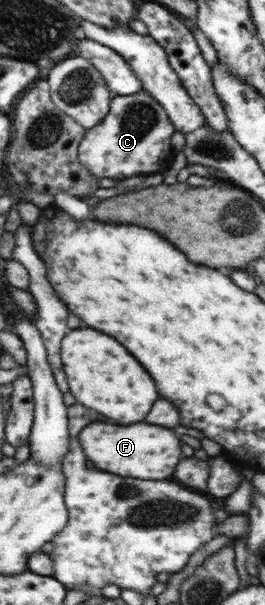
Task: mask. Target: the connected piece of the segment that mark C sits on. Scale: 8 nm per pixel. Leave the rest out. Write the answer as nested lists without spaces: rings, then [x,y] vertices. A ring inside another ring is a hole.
[[[137,92],[129,96],[117,95],[113,112],[105,115],[101,128],[89,128],[79,144],[79,161],[93,176],[119,181],[135,174],[149,174],[167,170],[173,162],[171,134],[175,132],[167,113],[149,94]]]

